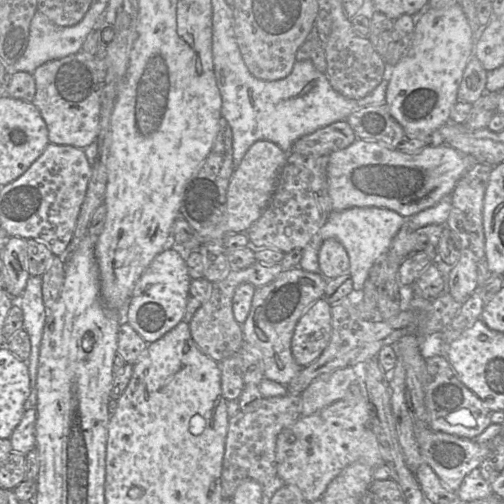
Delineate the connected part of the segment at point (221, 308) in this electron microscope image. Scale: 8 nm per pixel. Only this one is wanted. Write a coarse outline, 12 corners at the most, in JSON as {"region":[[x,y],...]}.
{"region":[[255,261],[213,283],[189,323],[197,347],[215,362],[243,346],[232,309],[236,288],[275,280],[280,264]]}

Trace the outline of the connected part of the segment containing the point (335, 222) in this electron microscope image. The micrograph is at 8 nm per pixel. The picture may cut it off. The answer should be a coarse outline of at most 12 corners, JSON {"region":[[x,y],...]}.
{"region":[[379,207],[332,211],[302,249],[299,267],[321,274],[319,249],[336,239],[353,289],[389,250],[406,218]]}

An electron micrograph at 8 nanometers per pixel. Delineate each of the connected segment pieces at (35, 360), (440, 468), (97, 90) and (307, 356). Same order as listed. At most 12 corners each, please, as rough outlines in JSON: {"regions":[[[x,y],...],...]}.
{"regions":[[[29,277],[16,299],[31,343],[30,395],[37,407],[37,370],[47,311],[42,277]],[[415,421],[424,462],[452,493],[492,442],[433,431]],[[81,50],[33,73],[50,143],[100,132],[106,66]],[[322,298],[295,326],[291,352],[304,368],[329,344],[331,305]]]}

